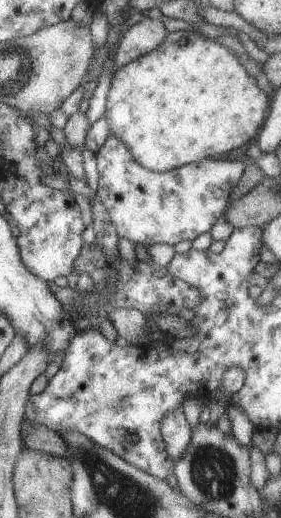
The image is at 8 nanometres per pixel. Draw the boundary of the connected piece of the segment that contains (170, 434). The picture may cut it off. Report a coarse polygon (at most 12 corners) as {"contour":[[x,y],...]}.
{"contour":[[182,409],[165,415],[165,453],[175,463],[185,455],[192,431]]}

